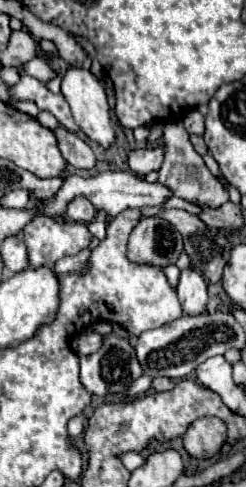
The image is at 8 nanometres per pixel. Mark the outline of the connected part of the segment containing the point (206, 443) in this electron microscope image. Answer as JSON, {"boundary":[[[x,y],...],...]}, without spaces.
{"boundary":[[[201,417],[193,421],[183,435],[183,447],[191,457],[213,457],[227,441],[227,427],[219,417]]]}

